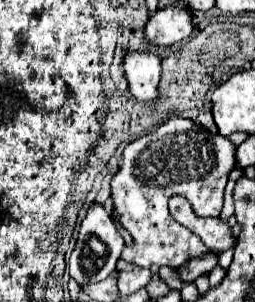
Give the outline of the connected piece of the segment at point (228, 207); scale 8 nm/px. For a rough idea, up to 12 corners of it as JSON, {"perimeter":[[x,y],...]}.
{"perimeter":[[234,181],[226,185],[226,201],[222,209],[222,219],[228,219],[234,213],[232,189]]}

